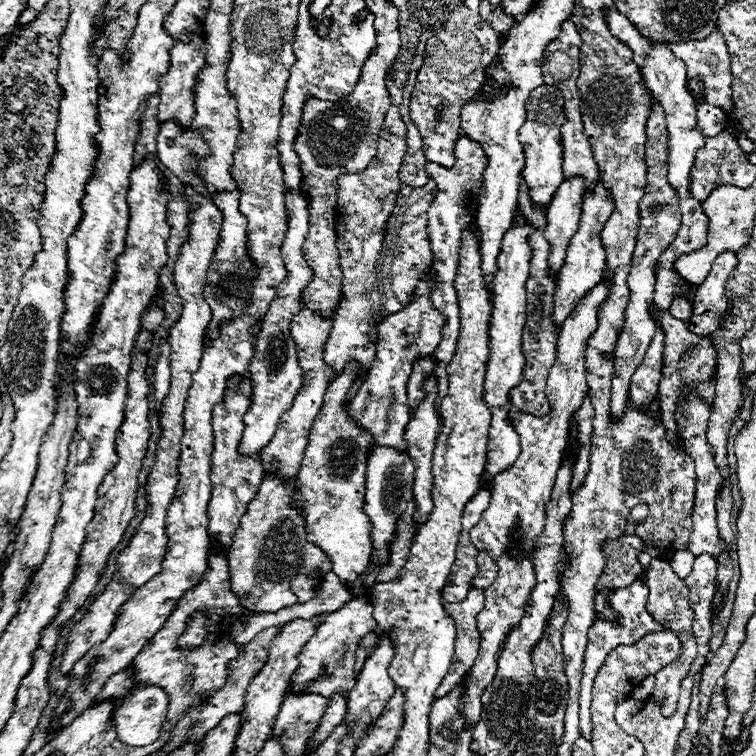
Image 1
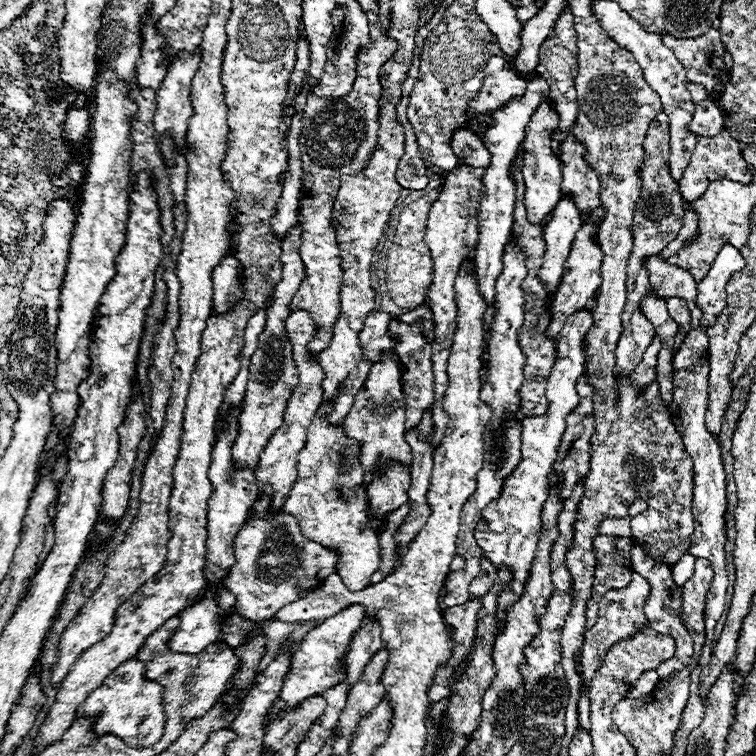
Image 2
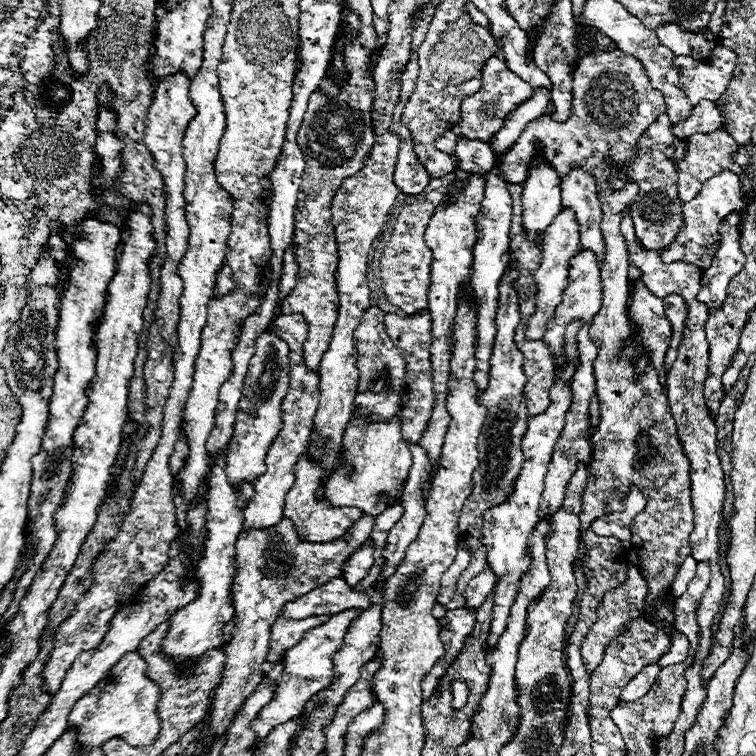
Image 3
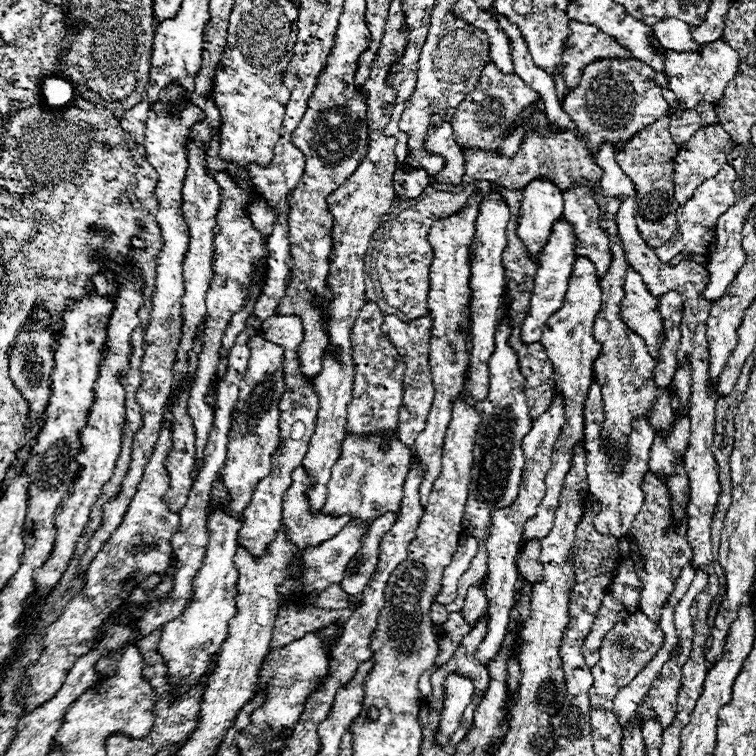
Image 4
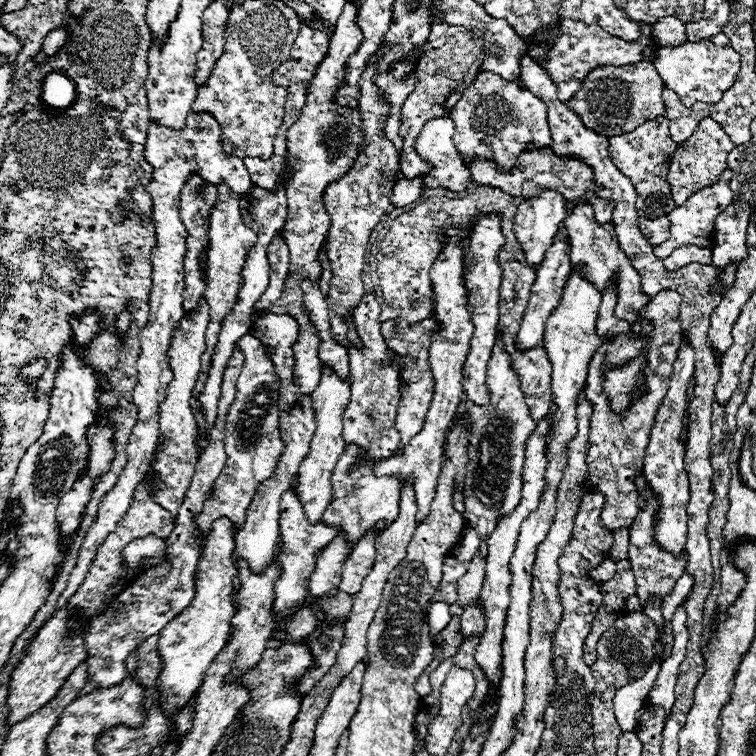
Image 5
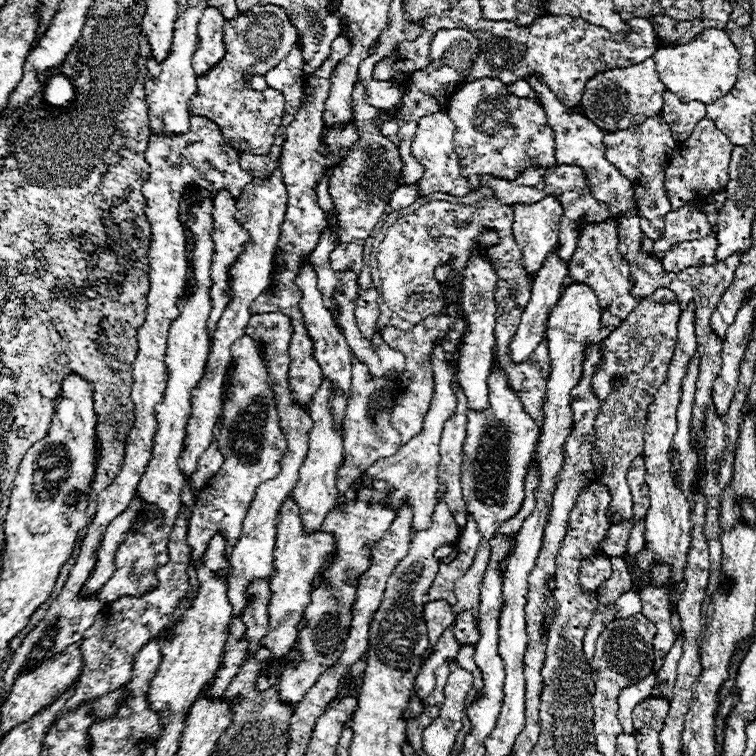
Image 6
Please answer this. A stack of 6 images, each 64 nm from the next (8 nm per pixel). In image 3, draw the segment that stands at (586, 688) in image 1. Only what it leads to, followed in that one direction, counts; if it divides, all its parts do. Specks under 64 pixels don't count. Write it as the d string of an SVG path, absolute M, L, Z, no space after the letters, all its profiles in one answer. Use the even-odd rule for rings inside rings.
M628 562L626 568L628 568L628 572L626 572L624 584L618 586L618 588L612 588L610 592L604 594L604 598L602 598L602 602L598 606L598 620L594 622L592 630L586 634L586 638L582 642L582 658L584 658L584 664L586 664L588 672L592 672L602 662L606 644L610 642L610 638L618 636L624 630L624 622L644 614L644 598L646 598L646 592L648 592L646 582L644 582L644 578L640 576L640 572L636 570L634 564Z

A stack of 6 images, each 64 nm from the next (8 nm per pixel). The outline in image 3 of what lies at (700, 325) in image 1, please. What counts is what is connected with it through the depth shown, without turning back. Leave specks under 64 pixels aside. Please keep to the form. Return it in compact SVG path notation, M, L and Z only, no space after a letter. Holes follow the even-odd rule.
M734 212L720 222L720 246L702 276L702 288L698 292L698 300L708 306L708 310L720 308L726 300L728 282L742 270L746 256L740 250L740 214Z

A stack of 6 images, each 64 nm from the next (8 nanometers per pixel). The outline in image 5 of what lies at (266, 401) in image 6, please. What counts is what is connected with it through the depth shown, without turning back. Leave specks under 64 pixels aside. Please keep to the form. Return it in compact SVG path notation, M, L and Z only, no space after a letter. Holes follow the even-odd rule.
M254 336L240 338L240 350L244 354L244 368L238 376L236 398L228 410L226 418L226 434L224 434L224 450L226 450L226 466L222 474L214 480L210 494L206 494L206 502L200 514L194 516L194 524L200 528L200 544L204 544L206 536L212 530L212 522L218 518L228 518L236 530L242 528L246 510L252 502L252 496L262 480L268 480L276 472L276 462L282 456L284 442L278 428L278 376L274 374L274 364L270 360L268 348Z

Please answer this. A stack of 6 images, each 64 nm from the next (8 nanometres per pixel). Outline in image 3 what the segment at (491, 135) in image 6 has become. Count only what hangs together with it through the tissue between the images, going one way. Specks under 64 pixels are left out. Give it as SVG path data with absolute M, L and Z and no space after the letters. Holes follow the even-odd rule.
M492 56L482 70L482 88L462 102L460 122L452 126L452 132L456 136L464 136L468 140L490 142L494 138L494 134L498 132L498 128L502 128L504 118L508 114L512 114L518 108L518 104L526 102L532 94L534 94L532 86L528 86L520 76L516 76L512 70L508 70L508 66L504 62L500 62L498 58Z

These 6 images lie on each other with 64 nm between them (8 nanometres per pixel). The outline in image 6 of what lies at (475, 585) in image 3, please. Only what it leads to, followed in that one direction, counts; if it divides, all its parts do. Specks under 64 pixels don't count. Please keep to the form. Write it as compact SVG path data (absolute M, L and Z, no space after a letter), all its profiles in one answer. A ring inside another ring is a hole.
M462 612L454 620L454 638L464 644L476 644L478 642L478 622L470 612Z

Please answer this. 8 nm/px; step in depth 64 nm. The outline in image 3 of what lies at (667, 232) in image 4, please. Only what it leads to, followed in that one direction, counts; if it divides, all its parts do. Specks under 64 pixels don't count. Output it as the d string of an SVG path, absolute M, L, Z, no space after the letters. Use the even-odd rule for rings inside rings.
M660 114L658 120L652 122L646 134L642 134L642 138L638 140L636 160L626 166L628 176L634 182L638 182L638 190L640 190L632 204L632 220L634 220L636 236L646 250L660 250L668 246L676 238L682 226L682 212L680 212L682 202L678 200L678 192L676 192L678 174L674 166L676 146L674 146L674 136L670 132L670 126L672 122L668 120L668 116Z

